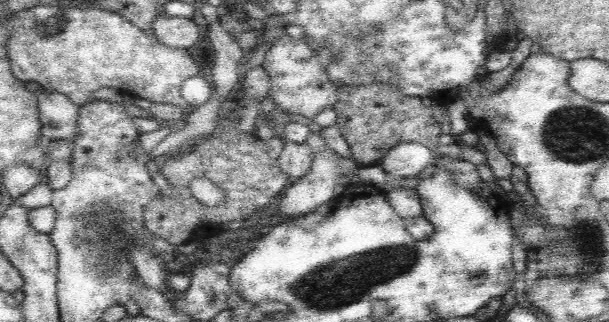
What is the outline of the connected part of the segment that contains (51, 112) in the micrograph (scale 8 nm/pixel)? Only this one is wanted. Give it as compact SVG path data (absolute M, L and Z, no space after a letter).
M36 89L36 95L38 95L38 109L40 109L42 137L50 141L64 139L72 145L78 127L80 107L68 95L56 91Z

